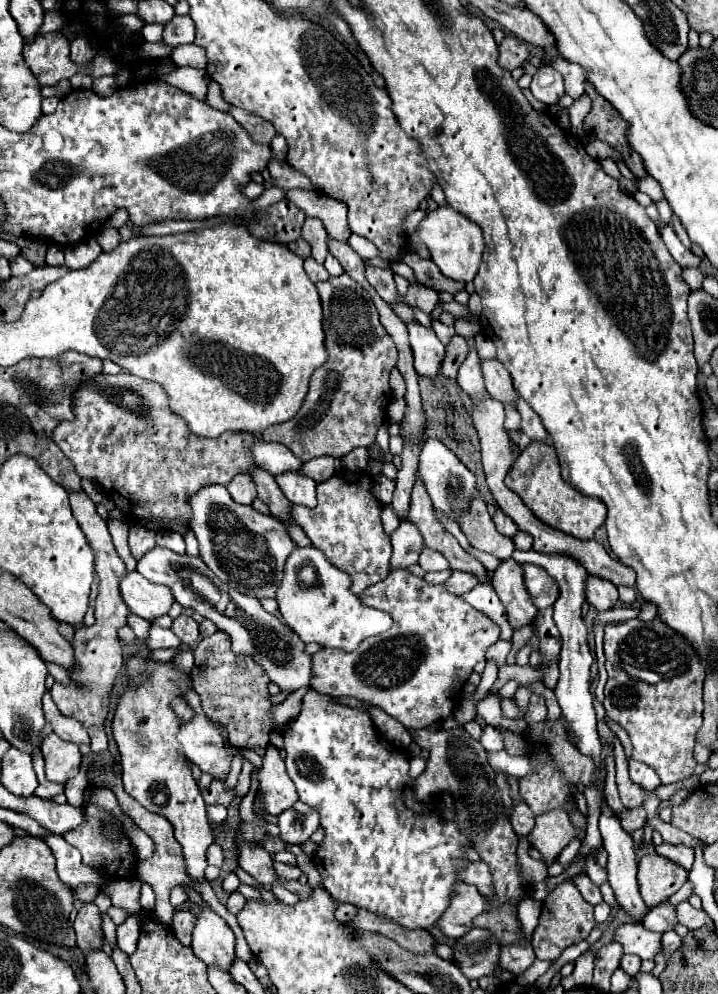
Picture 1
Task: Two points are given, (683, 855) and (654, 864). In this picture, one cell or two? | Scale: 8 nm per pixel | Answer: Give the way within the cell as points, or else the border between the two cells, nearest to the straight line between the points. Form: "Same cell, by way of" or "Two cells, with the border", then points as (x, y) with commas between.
Two cells, with the border (655, 852), (668, 858), (671, 862), (679, 864), (688, 873)

